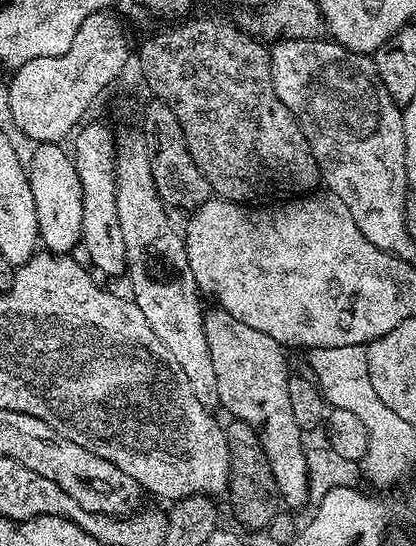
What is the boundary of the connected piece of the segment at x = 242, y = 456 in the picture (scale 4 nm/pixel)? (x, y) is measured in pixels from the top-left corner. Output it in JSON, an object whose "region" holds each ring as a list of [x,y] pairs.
{"region":[[[235,418],[227,422],[224,428],[230,450],[227,499],[232,499],[232,512],[238,523],[248,528],[267,529],[270,518],[282,510],[278,482],[274,482],[274,470],[270,470],[270,458],[266,458],[266,450],[254,426]]]}

